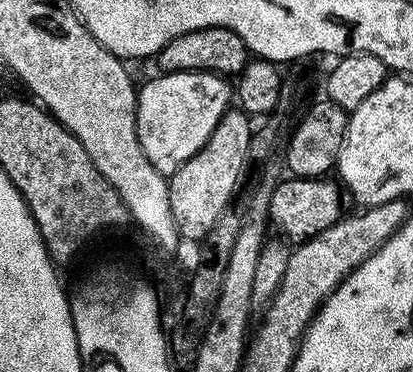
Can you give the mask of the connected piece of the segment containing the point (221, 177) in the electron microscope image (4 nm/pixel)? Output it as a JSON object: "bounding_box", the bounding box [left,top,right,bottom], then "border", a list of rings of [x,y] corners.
{"bounding_box":[168,109,252,241],"border":[[[231,109],[220,117],[220,125],[212,129],[212,137],[176,173],[169,176],[168,201],[172,201],[172,217],[176,217],[178,234],[183,240],[201,241],[216,225],[220,213],[235,198],[238,183],[248,170],[248,141],[252,134],[251,116],[241,109]]]}

